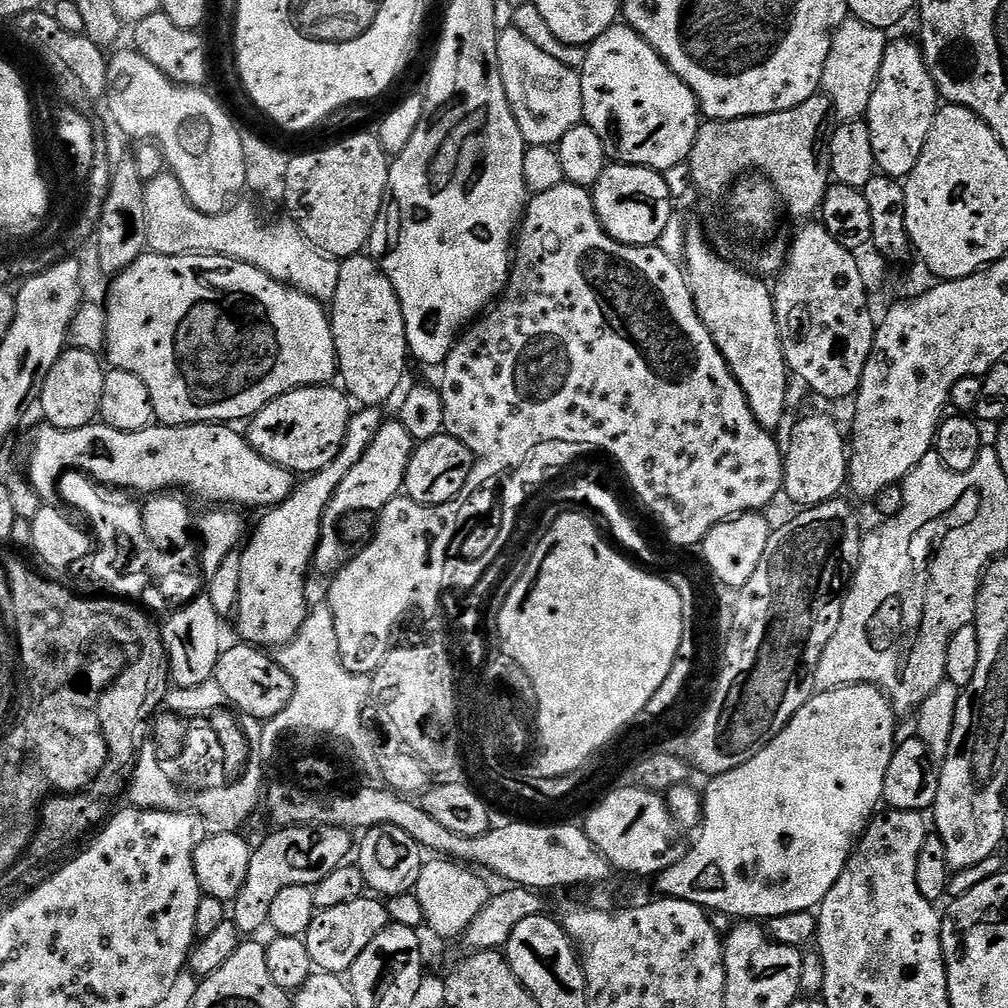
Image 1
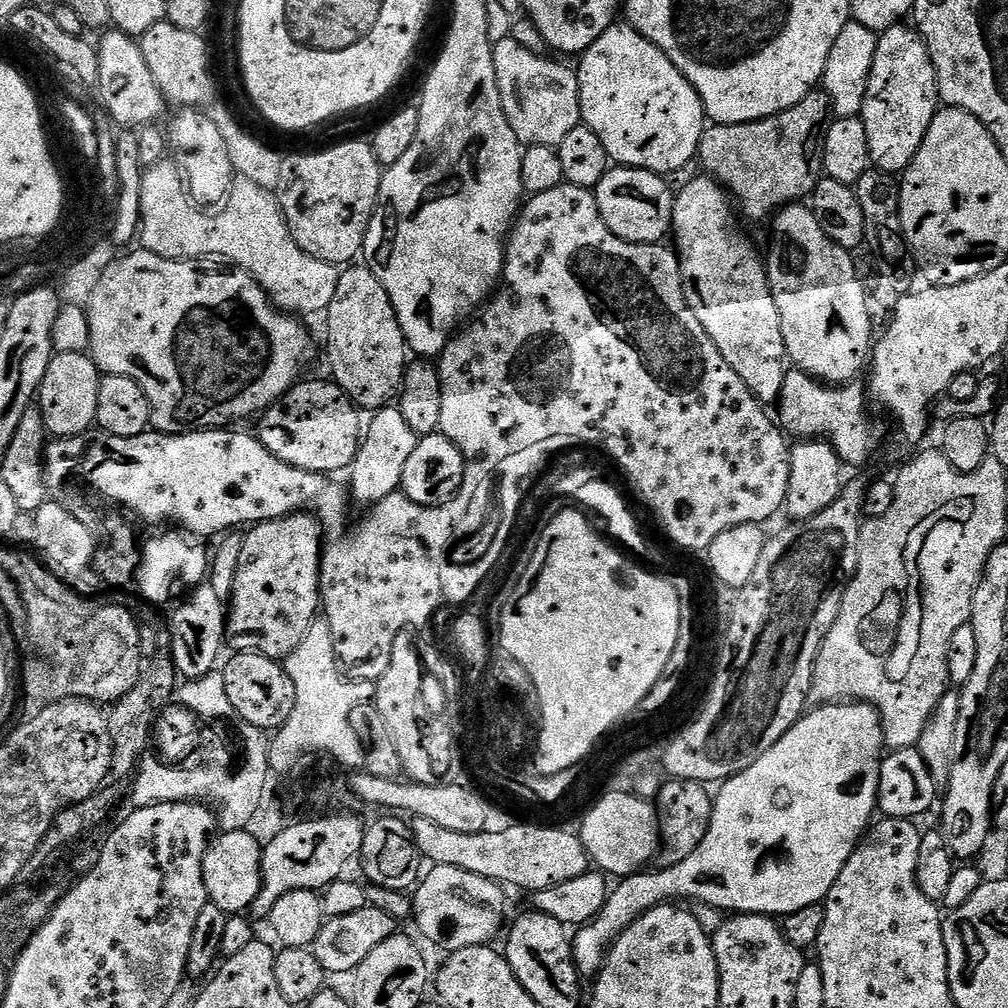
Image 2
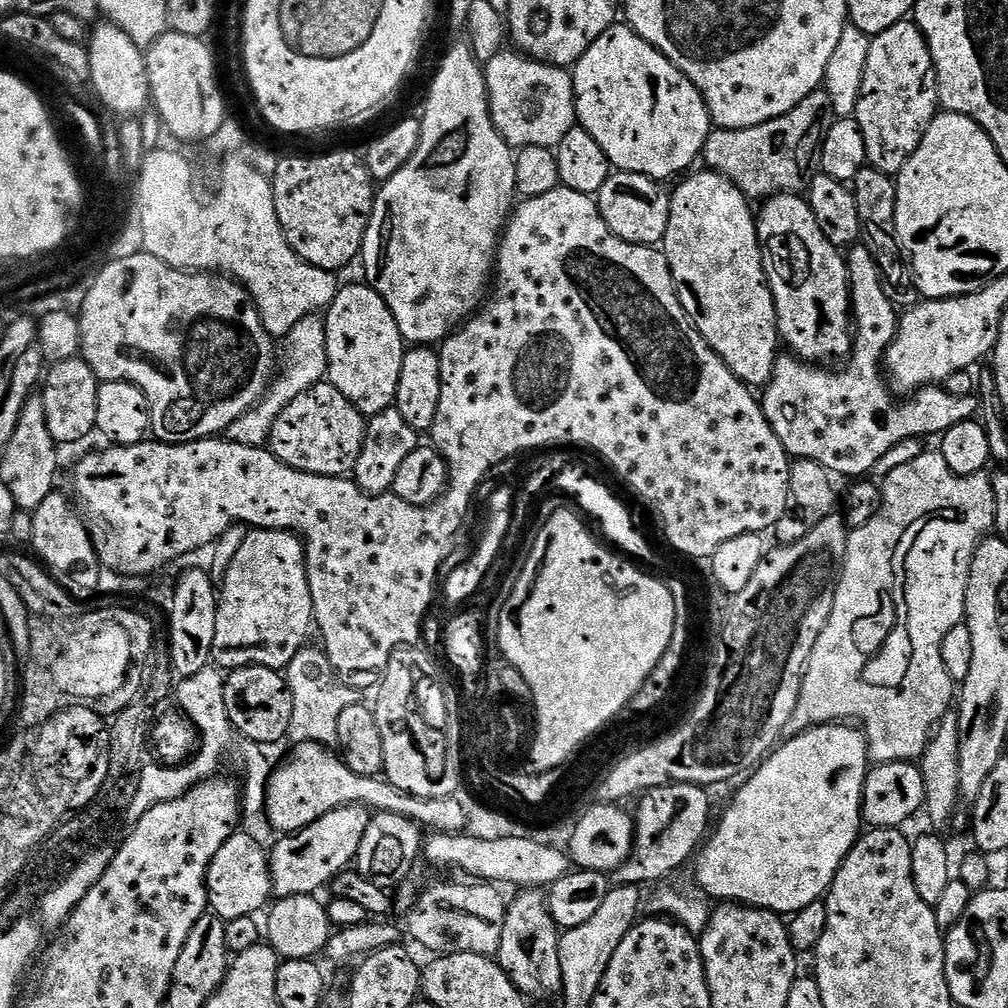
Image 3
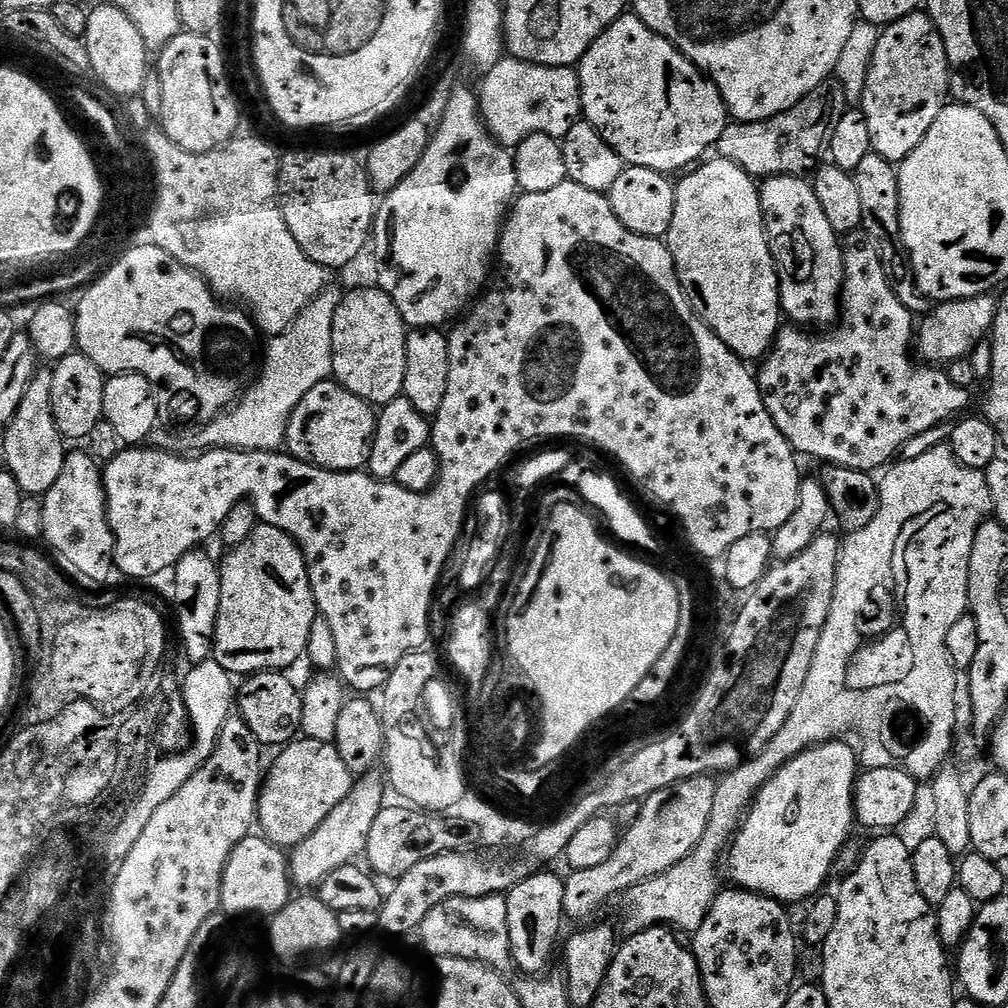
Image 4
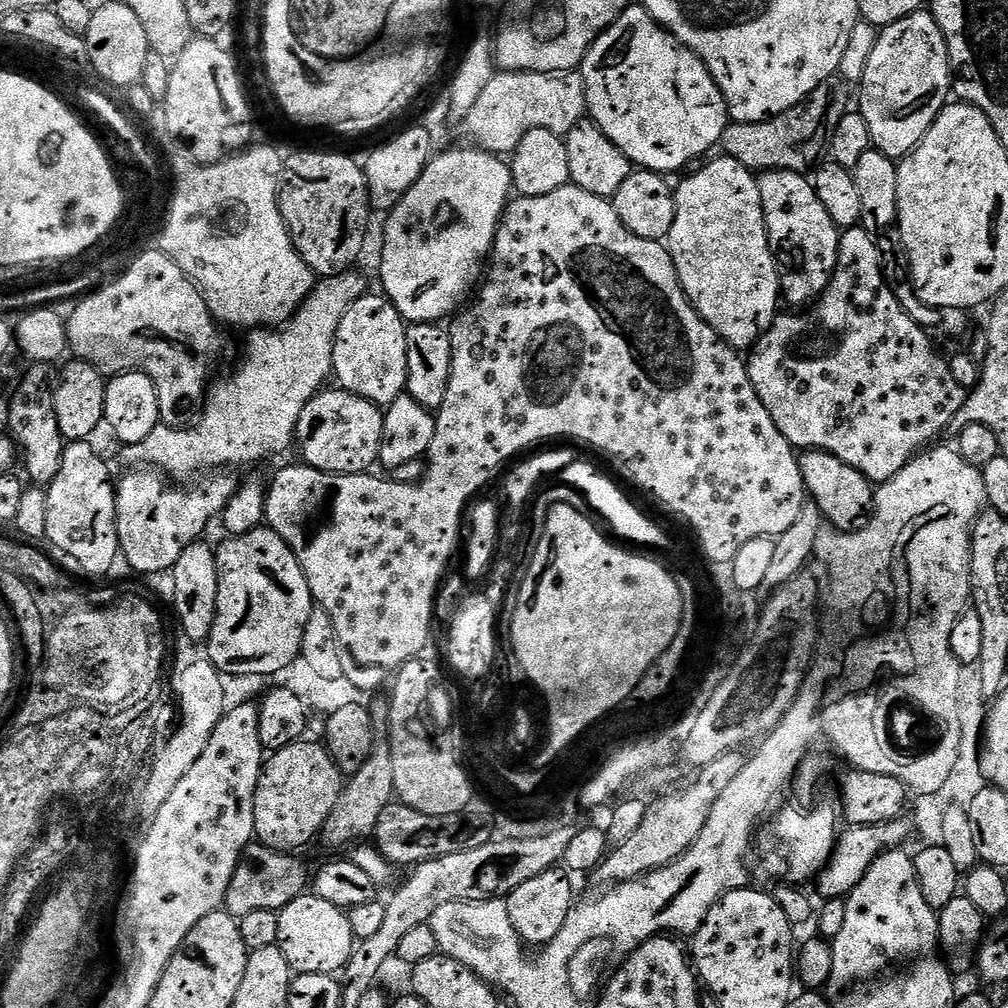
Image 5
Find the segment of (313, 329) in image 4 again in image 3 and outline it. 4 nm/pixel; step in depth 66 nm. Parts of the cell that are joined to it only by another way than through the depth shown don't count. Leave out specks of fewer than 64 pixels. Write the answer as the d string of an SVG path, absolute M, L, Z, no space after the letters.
M319 315L302 318L298 326L288 331L286 343L288 343L288 353L285 356L283 353L282 367L277 371L268 393L249 412L242 414L242 418L238 418L228 427L227 439L234 440L237 444L250 444L256 447L267 445L278 414L282 414L282 410L286 410L286 406L290 406L290 402L294 402L298 394L321 383L327 377L326 330Z

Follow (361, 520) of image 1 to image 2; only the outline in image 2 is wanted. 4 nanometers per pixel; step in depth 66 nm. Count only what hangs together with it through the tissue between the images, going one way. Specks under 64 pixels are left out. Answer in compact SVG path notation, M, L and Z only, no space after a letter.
M385 406L375 409L371 413L372 421L367 421L362 432L360 449L356 451L356 457L350 469L352 475L352 488L350 484L350 496L363 506L371 506L395 497L402 482L402 470L406 467L410 454L414 454L414 446L417 442L417 434L410 430L406 418L402 418L402 410L399 406Z

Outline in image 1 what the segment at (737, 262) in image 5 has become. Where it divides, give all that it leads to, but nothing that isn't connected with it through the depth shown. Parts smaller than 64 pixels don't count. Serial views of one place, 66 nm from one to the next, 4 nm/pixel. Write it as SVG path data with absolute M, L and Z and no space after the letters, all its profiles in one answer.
M696 228L687 229L682 257L683 263L688 263L686 275L694 306L738 386L742 386L742 394L746 394L758 426L775 433L788 412L790 373L778 334L773 289L769 285L767 288L759 275L727 264L720 257L723 255L708 243L705 233Z

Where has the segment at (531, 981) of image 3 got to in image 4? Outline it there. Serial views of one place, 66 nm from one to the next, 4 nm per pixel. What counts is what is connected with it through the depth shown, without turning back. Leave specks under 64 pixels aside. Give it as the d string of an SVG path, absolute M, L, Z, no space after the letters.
M552 870L535 872L530 878L526 878L521 884L513 886L506 893L506 922L510 930L510 942L512 943L512 959L515 967L520 967L524 974L540 974L544 967L552 960L552 951L557 951L561 943L560 923L565 923L564 914L564 880L556 877Z

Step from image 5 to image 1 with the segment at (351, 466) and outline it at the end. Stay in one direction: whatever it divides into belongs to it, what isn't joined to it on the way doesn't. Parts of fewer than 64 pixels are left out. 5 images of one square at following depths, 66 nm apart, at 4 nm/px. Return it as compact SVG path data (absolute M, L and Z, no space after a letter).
M336 386L296 388L271 400L247 421L248 445L258 450L262 458L287 468L293 474L311 474L322 470L322 466L330 466L330 462L334 462L342 450L342 442L354 411L349 397L339 387L332 387Z

